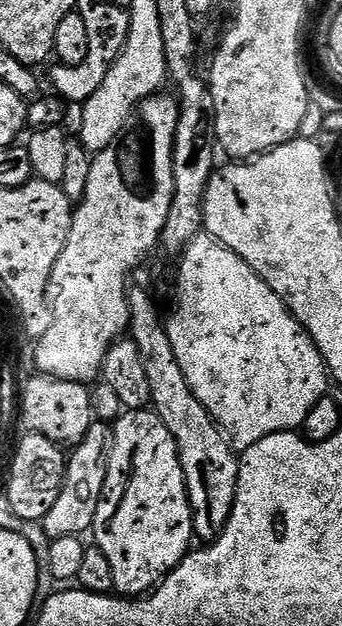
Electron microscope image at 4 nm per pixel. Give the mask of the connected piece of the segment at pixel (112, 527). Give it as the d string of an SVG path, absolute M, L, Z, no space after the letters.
M152 409L122 413L113 426L113 447L107 480L103 484L99 508L95 512L91 538L103 556L107 556L111 573L115 576L115 591L121 596L144 596L156 590L194 545L193 509L189 503L183 464L167 424L163 424L163 420Z

